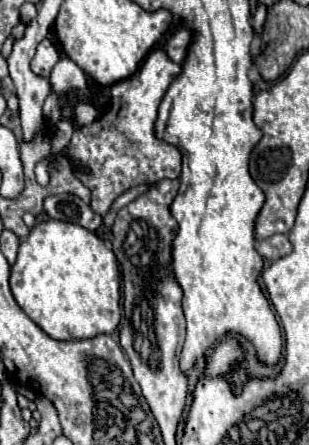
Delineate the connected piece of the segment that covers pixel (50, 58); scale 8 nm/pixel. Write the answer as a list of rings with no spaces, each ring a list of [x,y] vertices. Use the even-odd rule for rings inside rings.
[[[44,38],[40,44],[38,44],[38,50],[36,50],[36,56],[32,58],[32,72],[42,76],[42,78],[50,78],[50,72],[52,68],[56,66],[56,62],[60,60],[56,48],[52,46],[52,42],[48,38]]]

